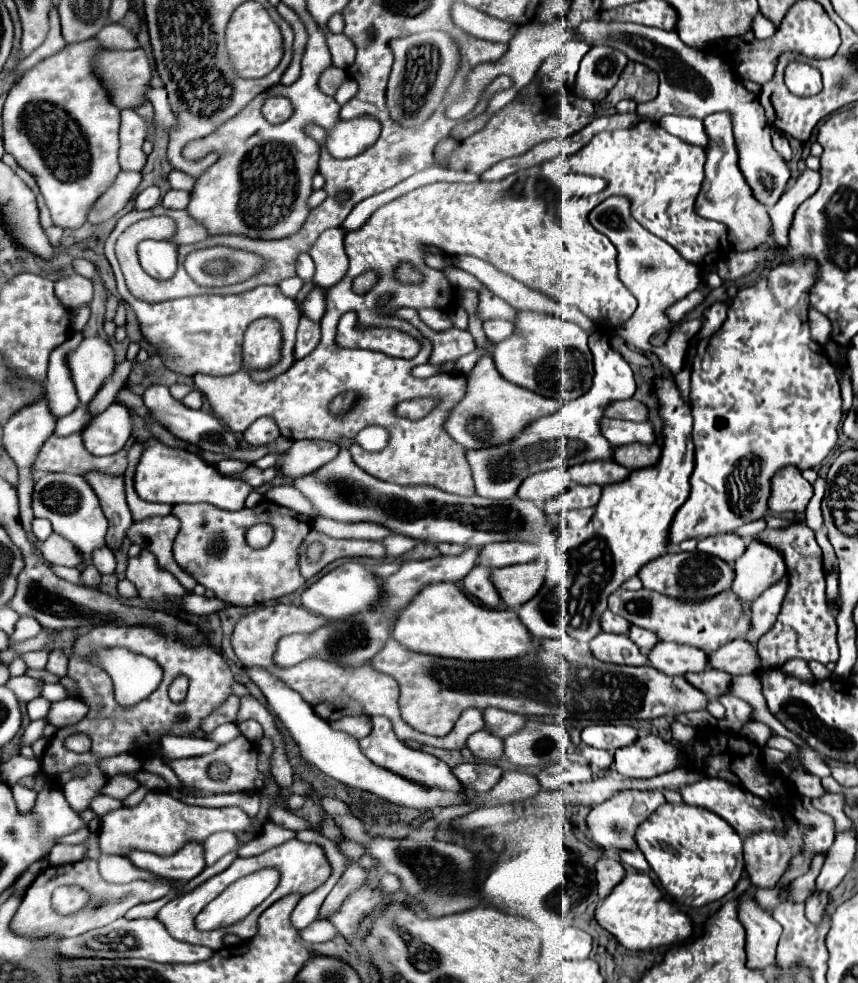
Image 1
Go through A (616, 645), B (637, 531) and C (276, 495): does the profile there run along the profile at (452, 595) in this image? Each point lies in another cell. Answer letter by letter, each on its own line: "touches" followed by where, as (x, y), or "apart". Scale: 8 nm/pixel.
A: apart
B: touches (523, 623)
C: apart

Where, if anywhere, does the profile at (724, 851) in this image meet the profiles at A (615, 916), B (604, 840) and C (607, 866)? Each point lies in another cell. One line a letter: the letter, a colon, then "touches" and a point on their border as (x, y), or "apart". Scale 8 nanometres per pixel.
A: touches (670, 897)
B: touches (643, 822)
C: apart

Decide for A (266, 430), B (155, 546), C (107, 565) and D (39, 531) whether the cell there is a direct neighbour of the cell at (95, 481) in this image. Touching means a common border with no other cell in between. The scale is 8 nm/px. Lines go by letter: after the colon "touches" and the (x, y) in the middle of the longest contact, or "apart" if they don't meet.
A: apart
B: touches (128, 529)
C: touches (109, 547)
D: apart

